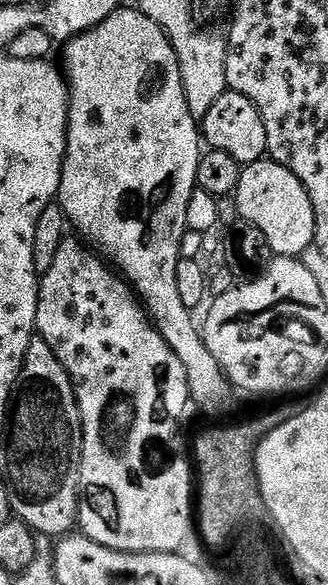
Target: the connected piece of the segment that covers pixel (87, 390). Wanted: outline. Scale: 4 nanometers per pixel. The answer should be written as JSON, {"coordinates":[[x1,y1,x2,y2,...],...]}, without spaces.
{"coordinates":[[72,235,65,236,64,242,58,247,58,255,54,255,54,263,50,271,46,271,39,278,38,284,40,298,36,308,36,333,46,343,50,343,50,351,54,351,54,355,58,355,58,363,66,367,72,385,76,389,76,402,80,408,80,418,84,428,80,460,79,532,94,539,94,543,102,543,102,547,110,547,114,551,123,553,180,553,183,545,188,541,188,536,194,533,194,465,190,460,189,446,188,449,184,446,184,433,180,430,180,416,183,415,184,408,189,408,190,405,186,367,182,367,178,355,170,351,166,339,162,339,162,335,154,328,143,304,132,292,132,286,113,272,83,240]]}

